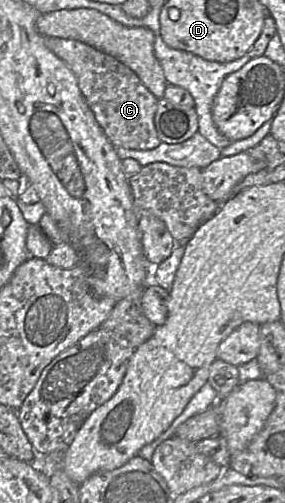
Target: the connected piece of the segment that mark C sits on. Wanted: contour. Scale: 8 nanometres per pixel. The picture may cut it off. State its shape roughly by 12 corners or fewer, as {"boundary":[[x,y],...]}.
{"boundary":[[43,35],[114,147],[160,145],[158,99],[134,71]]}

